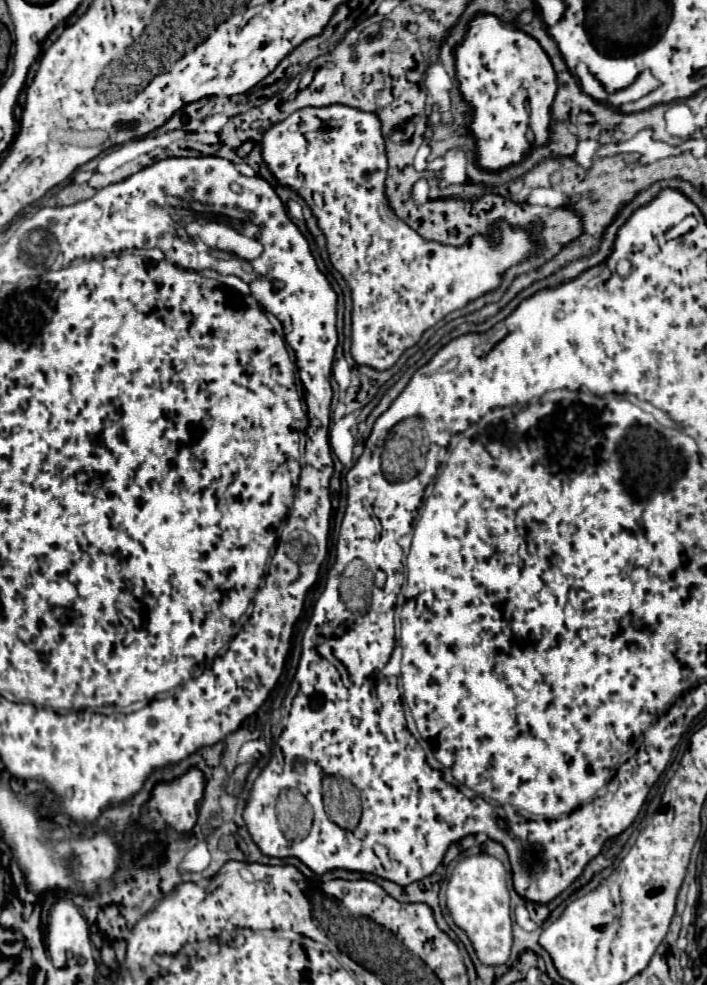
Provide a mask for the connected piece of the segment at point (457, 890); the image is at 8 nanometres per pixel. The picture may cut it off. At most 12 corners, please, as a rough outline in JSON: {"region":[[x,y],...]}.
{"region":[[463,859],[447,883],[453,921],[485,965],[513,943],[508,873]]}

